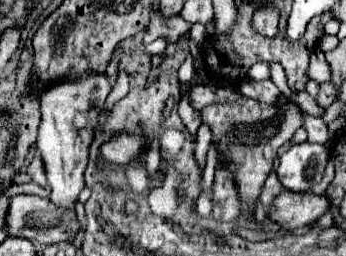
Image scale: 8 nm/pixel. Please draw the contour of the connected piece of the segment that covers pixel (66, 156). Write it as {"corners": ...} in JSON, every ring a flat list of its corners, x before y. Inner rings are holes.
{"corners":[[86,76,82,80,64,80,62,84,54,84,46,90,42,90,40,94,40,110,42,110,42,122,40,122,40,128,38,128,38,150,40,150,40,156,44,160,44,166,46,166,46,176,48,176,48,182,52,186,52,204,58,204,60,208,74,208,74,202,80,194,80,190,84,188,84,170,86,170,86,164,88,164,88,148,92,144,92,138,94,138,94,130,98,126,98,116,102,114,104,110,104,100,106,96,110,94,110,84,108,84,108,78,106,76],[76,114,88,114,88,124,84,128,76,128,74,126,74,118]]}

